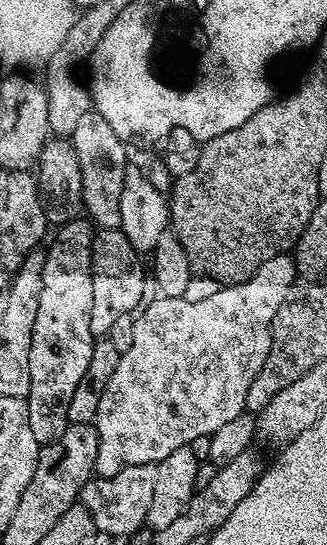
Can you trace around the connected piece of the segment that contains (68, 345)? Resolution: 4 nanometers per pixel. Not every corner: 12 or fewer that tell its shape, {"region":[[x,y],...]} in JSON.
{"region":[[59,226],[26,354],[30,431],[68,429],[94,344],[94,229]]}

